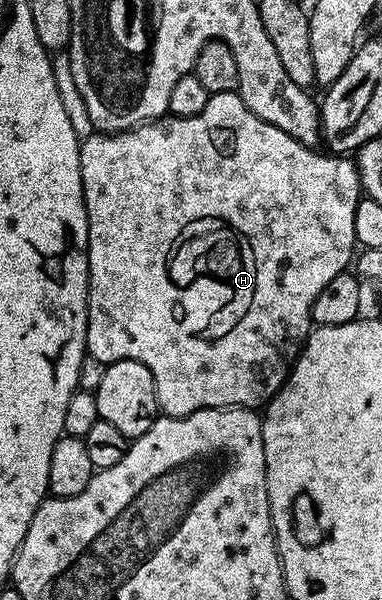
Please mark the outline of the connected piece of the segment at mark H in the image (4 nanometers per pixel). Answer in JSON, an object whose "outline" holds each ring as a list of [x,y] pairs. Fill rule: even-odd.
{"outline":[[[239,91],[211,93],[204,109],[193,116],[173,116],[169,114],[160,117],[158,120],[150,120],[146,124],[139,124],[136,128],[131,128],[129,132],[89,135],[80,145],[80,177],[82,178],[82,186],[84,187],[84,205],[86,206],[86,214],[88,215],[88,272],[94,272],[94,296],[88,296],[87,355],[91,359],[93,356],[94,359],[101,360],[101,365],[104,366],[113,364],[119,360],[142,362],[142,366],[146,366],[146,370],[150,370],[150,374],[154,378],[156,401],[160,403],[160,412],[166,416],[188,416],[191,412],[197,412],[203,408],[263,409],[268,401],[275,396],[276,391],[284,385],[285,380],[288,378],[288,373],[292,371],[292,366],[296,363],[296,357],[300,355],[304,341],[307,340],[309,332],[314,327],[312,322],[314,298],[318,298],[318,294],[322,294],[322,289],[326,287],[326,282],[330,282],[330,278],[338,278],[338,274],[346,271],[349,265],[353,263],[354,253],[358,248],[356,235],[354,234],[354,214],[356,213],[358,202],[362,199],[362,189],[355,159],[349,158],[344,154],[325,154],[323,151],[321,151],[322,153],[316,151],[320,150],[298,142],[294,138],[290,138],[288,132],[278,130],[278,126],[270,126],[270,122],[258,118],[258,114],[254,114],[246,106],[246,102],[240,97]],[[122,214],[132,214],[132,290],[128,290],[130,294],[126,294],[126,290],[122,290],[122,288],[112,288],[114,286],[112,284],[112,254],[110,254],[112,252],[112,248],[110,248],[112,246],[112,240],[110,240],[112,236],[110,234],[102,236],[100,242],[104,242],[104,244],[100,244],[100,248],[98,248],[98,216],[122,216]]]}

